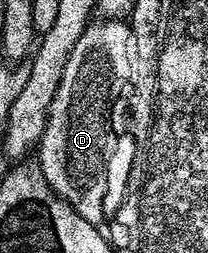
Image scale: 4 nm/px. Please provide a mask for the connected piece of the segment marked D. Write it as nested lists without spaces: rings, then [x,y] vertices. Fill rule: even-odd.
[[[99,19],[88,25],[77,39],[61,87],[53,95],[47,126],[37,146],[37,164],[49,187],[81,219],[99,225],[107,201],[107,108],[111,88],[133,77],[133,38],[131,26],[123,19]]]

